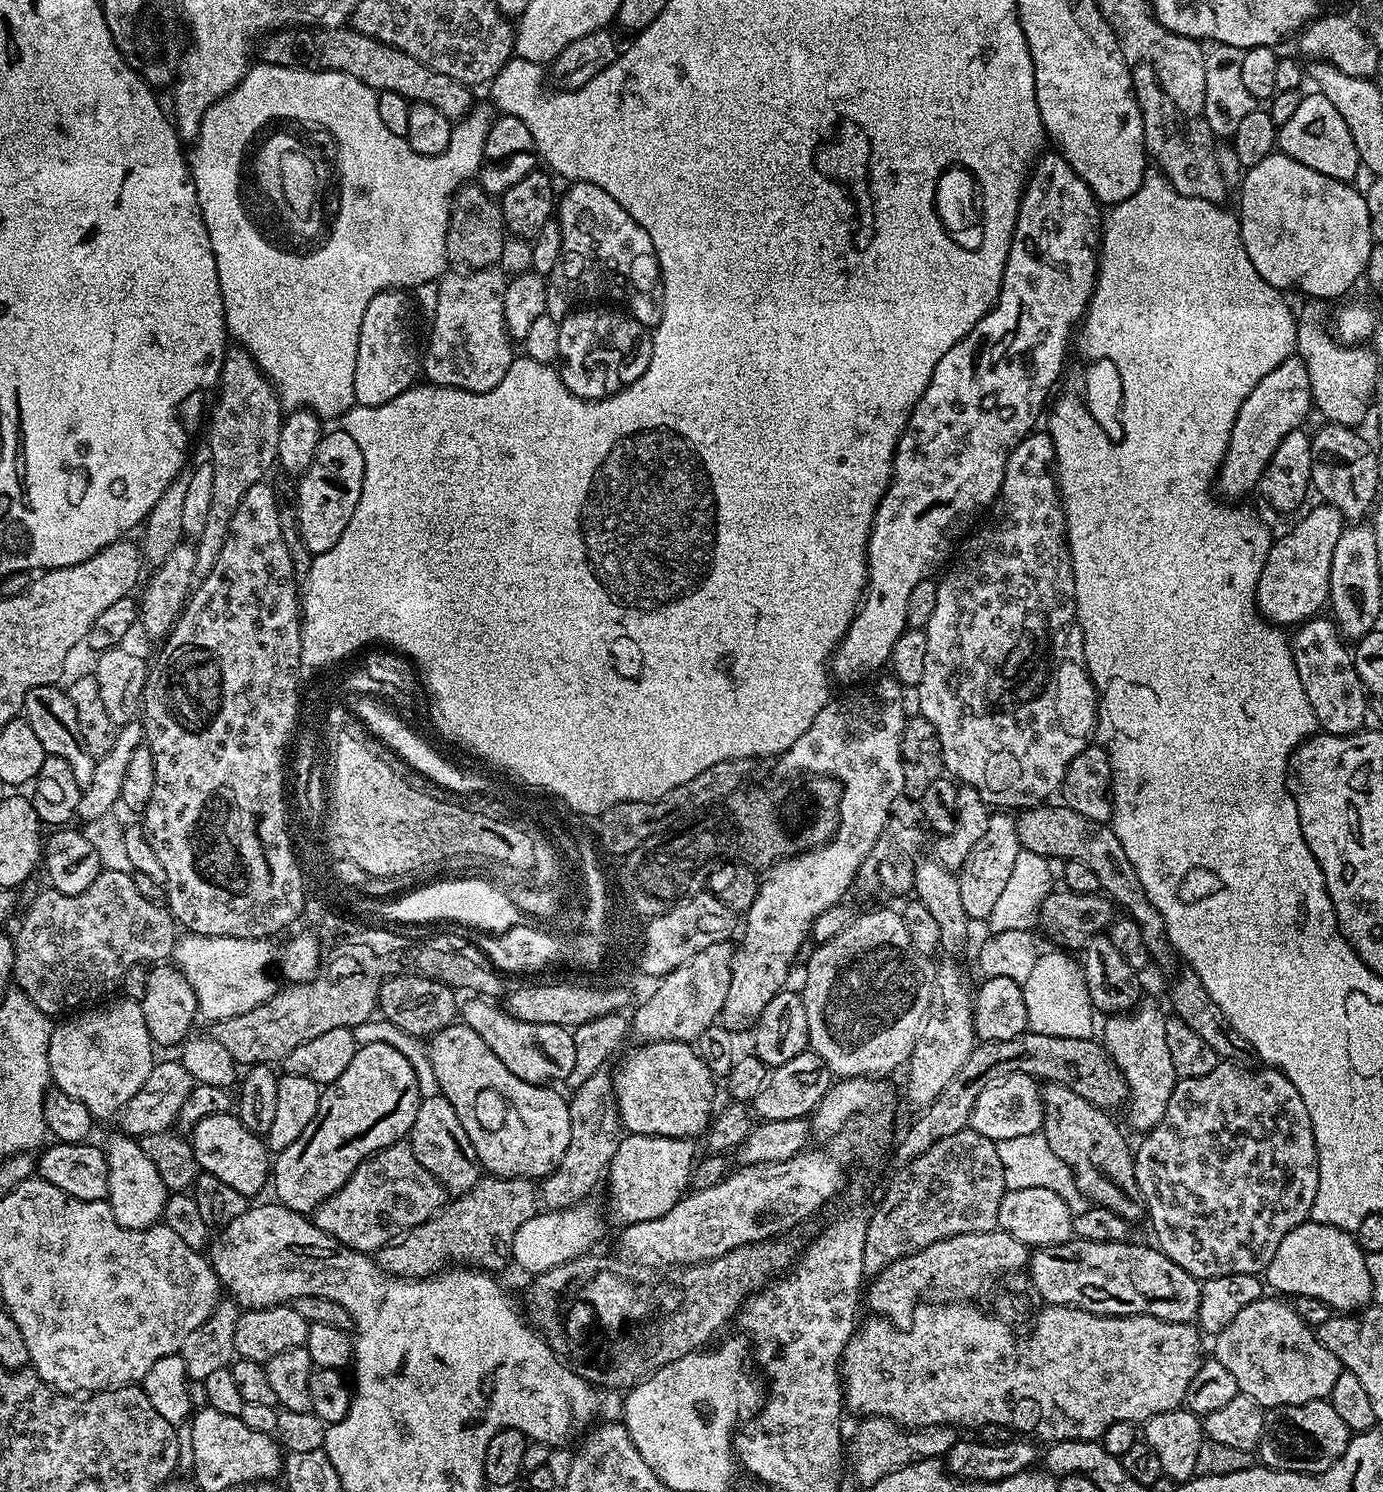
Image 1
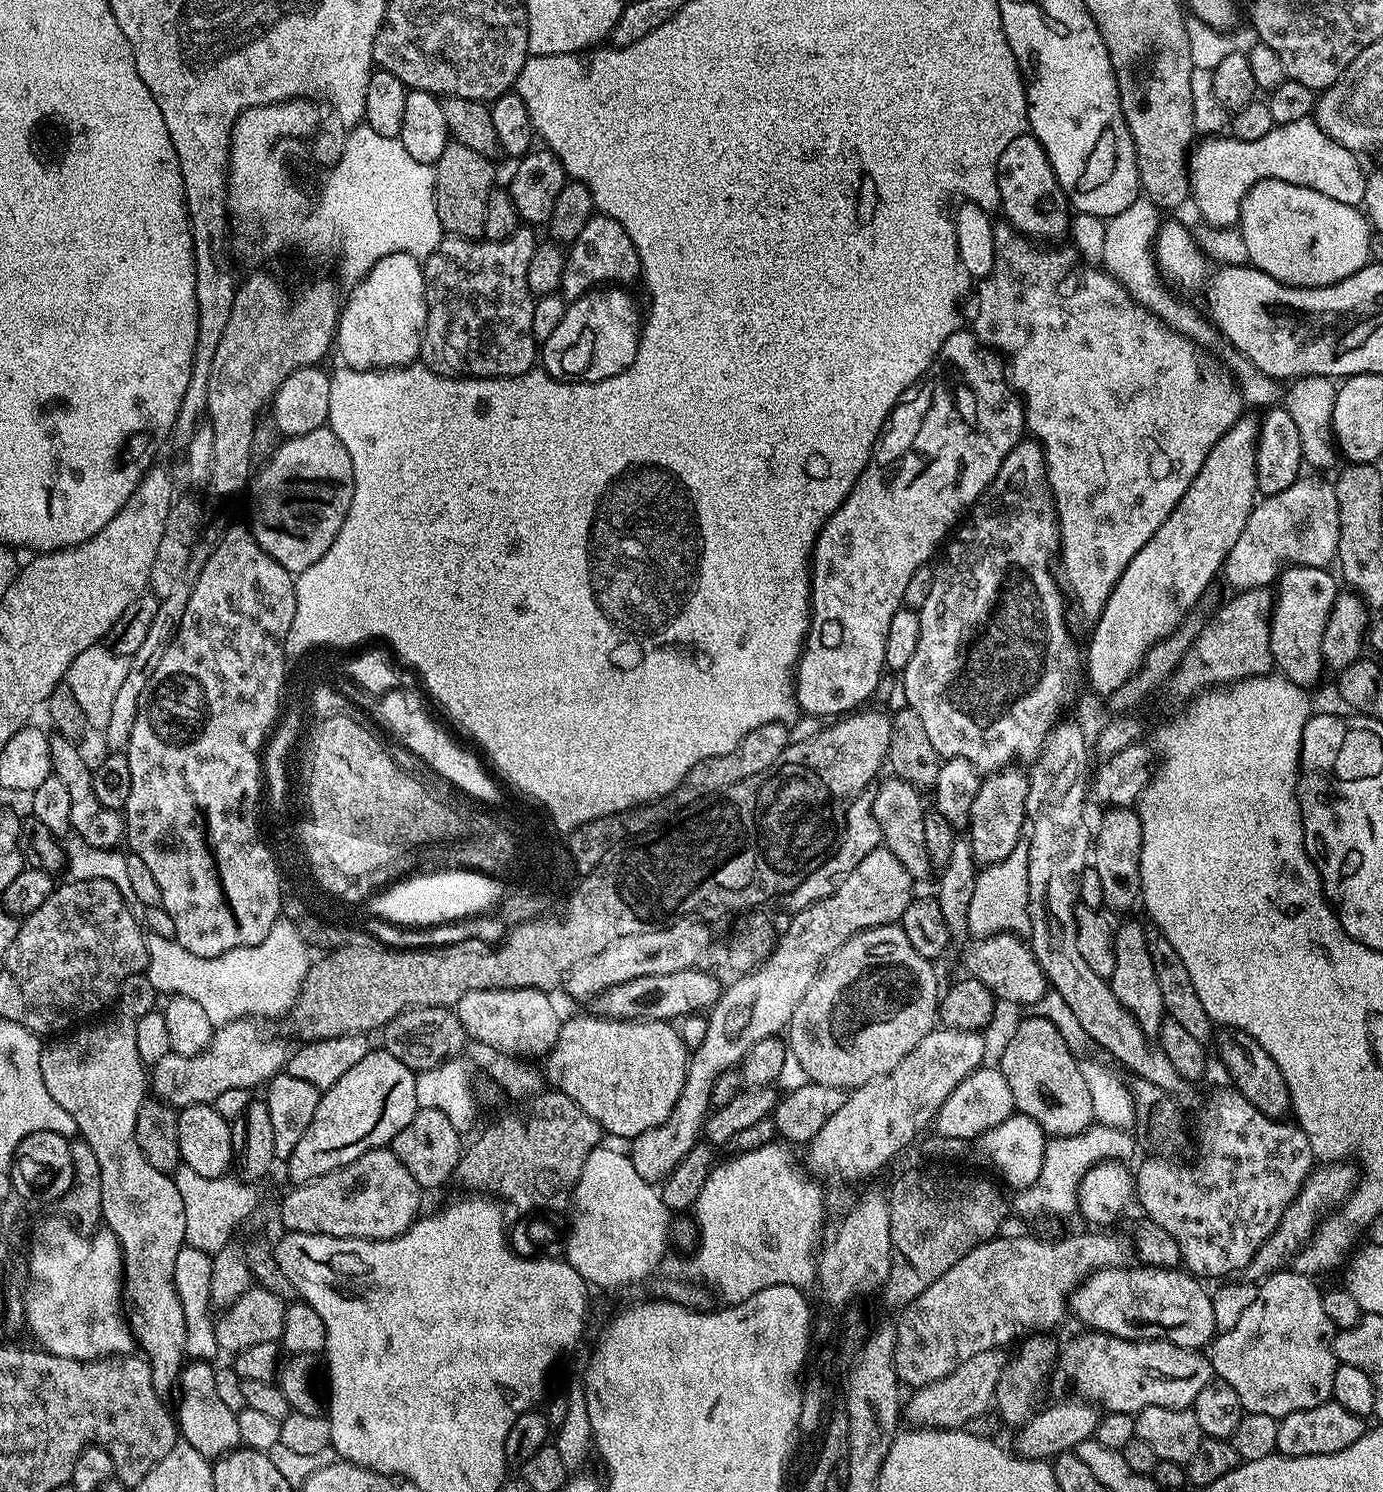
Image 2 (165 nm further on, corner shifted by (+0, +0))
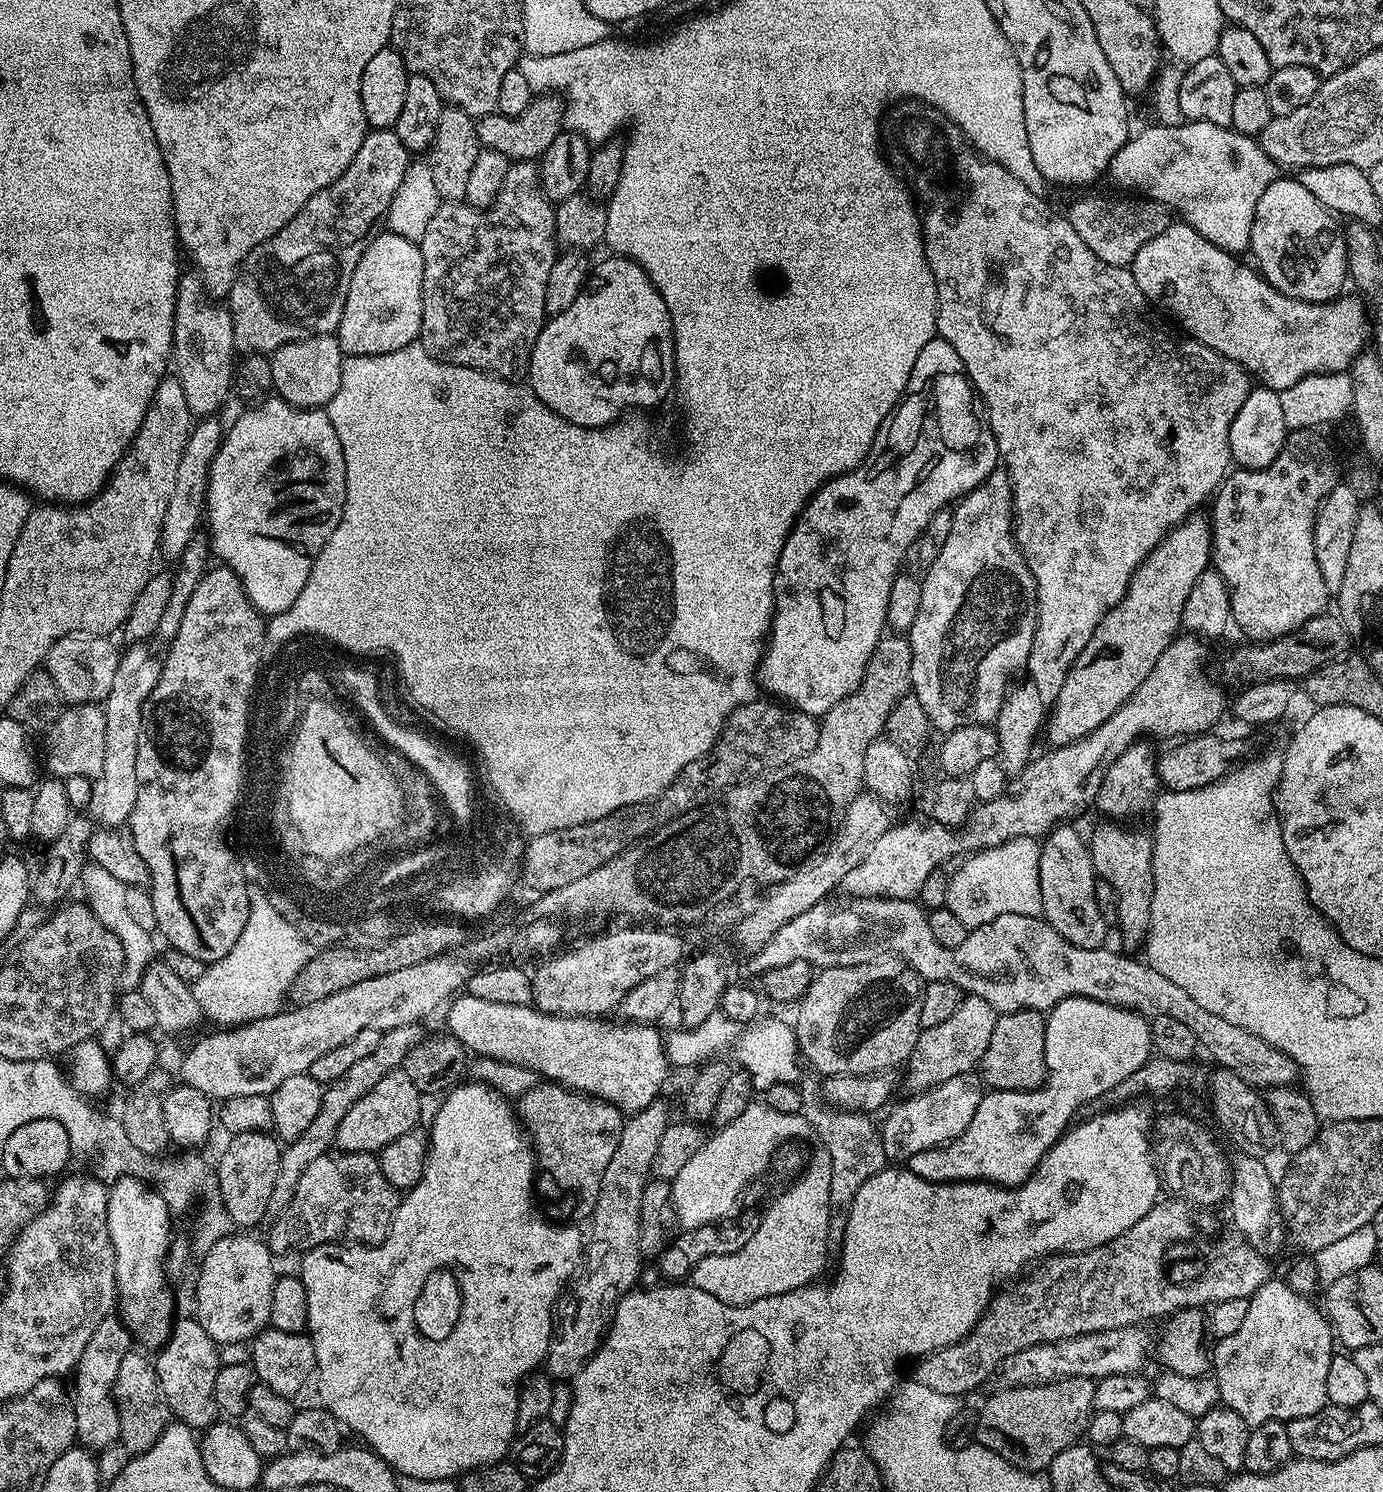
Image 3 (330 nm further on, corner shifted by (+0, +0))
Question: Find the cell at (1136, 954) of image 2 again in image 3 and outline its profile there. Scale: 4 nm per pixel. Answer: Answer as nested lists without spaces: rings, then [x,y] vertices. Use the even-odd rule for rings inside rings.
[[[1100,822],[1090,836],[1092,865],[1099,879],[1110,882],[1116,895],[1116,920],[1120,924],[1120,936],[1124,940],[1143,941],[1150,926],[1150,902],[1154,902],[1154,866],[1152,865],[1152,837],[1147,831],[1139,832],[1136,826],[1125,826],[1120,822]]]

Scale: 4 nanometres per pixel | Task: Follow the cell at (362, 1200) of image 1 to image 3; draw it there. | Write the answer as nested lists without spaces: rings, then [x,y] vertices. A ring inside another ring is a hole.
[[[340,1152],[314,1158],[298,1181],[294,1198],[275,1217],[266,1243],[273,1253],[303,1254],[323,1244],[355,1242],[375,1246],[388,1237],[401,1193],[386,1182],[379,1159],[370,1152]]]

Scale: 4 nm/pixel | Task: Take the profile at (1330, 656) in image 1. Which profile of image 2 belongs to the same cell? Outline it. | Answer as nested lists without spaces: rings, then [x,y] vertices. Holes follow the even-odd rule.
[[[1301,564],[1288,566],[1280,572],[1275,585],[1276,609],[1271,609],[1268,621],[1272,662],[1279,675],[1305,690],[1311,689],[1311,684],[1318,683],[1320,675],[1326,672],[1322,654],[1323,634],[1338,595],[1337,577],[1330,573],[1328,568],[1307,568]]]

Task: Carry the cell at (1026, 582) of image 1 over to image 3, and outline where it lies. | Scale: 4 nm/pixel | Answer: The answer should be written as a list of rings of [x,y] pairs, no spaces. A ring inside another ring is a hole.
[[[997,466],[989,476],[974,490],[970,490],[961,496],[955,505],[953,525],[950,534],[946,537],[945,545],[942,546],[938,558],[923,573],[920,585],[922,586],[922,602],[918,606],[918,615],[914,618],[914,626],[907,630],[908,645],[912,651],[910,658],[910,678],[912,679],[911,695],[922,702],[922,710],[926,710],[929,725],[933,729],[941,728],[941,733],[952,734],[958,728],[974,728],[977,726],[988,726],[995,721],[1005,695],[1010,687],[1008,675],[1011,672],[1027,669],[1030,650],[1034,646],[1034,634],[1036,633],[1036,583],[1034,574],[1030,572],[1030,566],[1024,561],[1020,553],[1020,547],[1016,544],[1016,533],[1014,531],[1014,513],[1012,510],[1012,479],[1003,467]]]

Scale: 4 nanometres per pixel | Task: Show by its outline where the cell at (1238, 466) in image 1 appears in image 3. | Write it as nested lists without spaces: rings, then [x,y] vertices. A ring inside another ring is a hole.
[[[1190,515],[1177,528],[1169,530],[1164,541],[1137,566],[1122,602],[1109,610],[1106,618],[1098,622],[1094,634],[1090,634],[1090,642],[1086,642],[1082,654],[1078,654],[1072,663],[1066,682],[1062,682],[1062,691],[1047,713],[1046,736],[1048,732],[1049,745],[1063,746],[1098,730],[1098,726],[1102,726],[1102,722],[1106,722],[1106,718],[1110,718],[1110,714],[1114,714],[1114,710],[1122,707],[1130,694],[1142,686],[1146,674],[1154,670],[1154,662],[1162,658],[1162,650],[1166,650],[1166,646],[1176,639],[1182,628],[1180,619],[1186,598],[1190,598],[1190,589],[1202,573],[1209,571],[1212,559],[1212,521],[1207,515],[1200,515]]]

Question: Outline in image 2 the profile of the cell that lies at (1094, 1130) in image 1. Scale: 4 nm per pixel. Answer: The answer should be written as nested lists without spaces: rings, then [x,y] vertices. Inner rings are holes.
[[[1035,1014],[1029,1015],[1029,1020],[1024,1020],[1012,1032],[1012,1037],[1004,1044],[1000,1052],[998,1067],[1010,1086],[1010,1094],[1014,1098],[1014,1109],[1019,1115],[1034,1118],[1045,1137],[1070,1136],[1082,1134],[1095,1121],[1094,1107],[1089,1093],[1089,1077],[1084,1077],[1084,1072],[1075,1056],[1063,1041],[1062,1034],[1053,1022]]]

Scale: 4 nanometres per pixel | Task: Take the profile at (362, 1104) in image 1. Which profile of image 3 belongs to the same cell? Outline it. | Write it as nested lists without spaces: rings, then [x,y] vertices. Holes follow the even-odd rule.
[[[403,1070],[386,1074],[372,1090],[362,1094],[362,1098],[358,1098],[350,1110],[346,1110],[346,1118],[342,1118],[336,1131],[335,1147],[340,1152],[379,1153],[381,1148],[394,1142],[394,1138],[421,1123],[420,1100],[422,1094]]]

